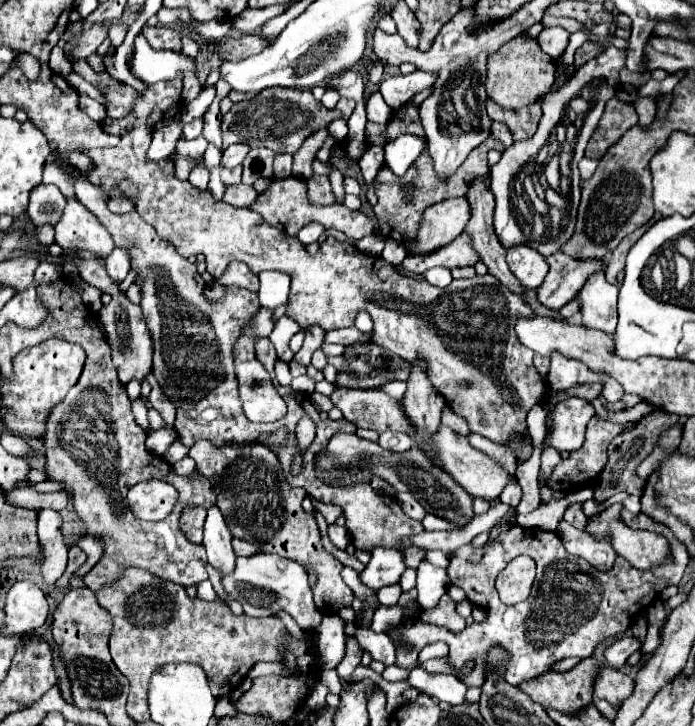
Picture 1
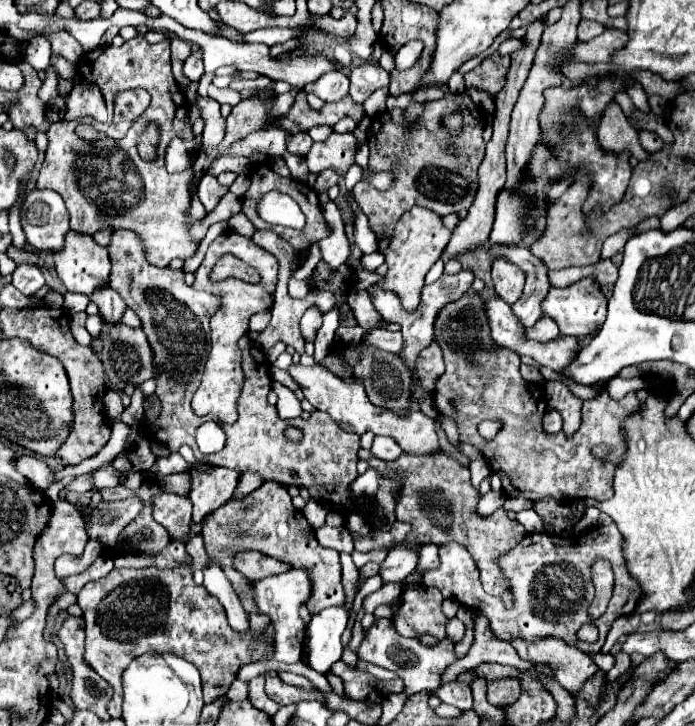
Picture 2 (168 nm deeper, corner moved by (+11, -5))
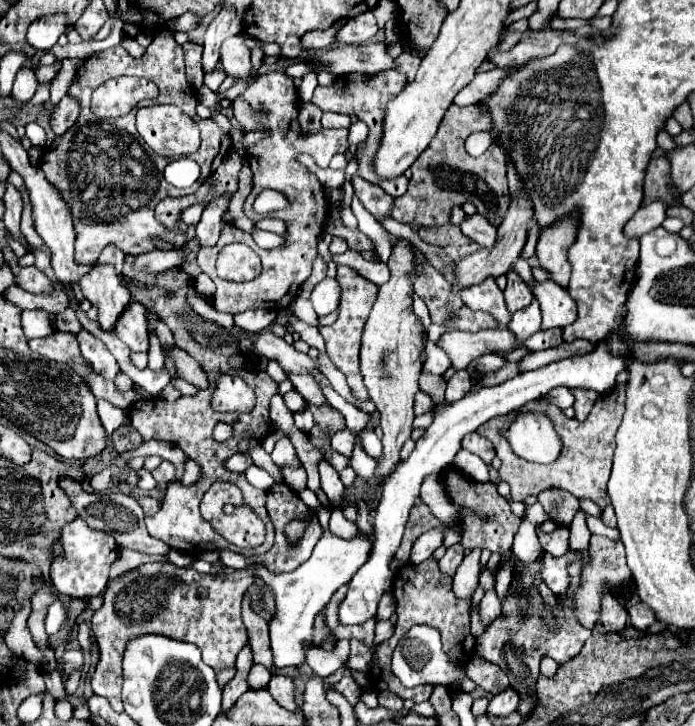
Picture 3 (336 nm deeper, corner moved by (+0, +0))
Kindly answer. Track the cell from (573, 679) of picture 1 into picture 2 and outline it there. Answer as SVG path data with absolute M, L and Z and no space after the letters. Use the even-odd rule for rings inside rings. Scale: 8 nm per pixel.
M498 679L488 683L488 701L492 705L508 705L520 697L520 687L518 679Z

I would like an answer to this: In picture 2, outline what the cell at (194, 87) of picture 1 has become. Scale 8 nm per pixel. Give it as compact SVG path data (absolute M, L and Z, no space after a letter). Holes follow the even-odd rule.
M196 51L196 53L192 53L192 55L186 59L186 63L184 63L184 77L190 79L190 81L194 81L194 79L200 79L202 73L204 73L202 53Z

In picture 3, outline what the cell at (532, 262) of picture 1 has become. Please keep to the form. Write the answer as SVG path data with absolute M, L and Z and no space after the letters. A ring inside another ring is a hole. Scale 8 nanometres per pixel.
M513 270L507 272L507 288L505 288L505 304L511 314L515 314L521 308L527 308L533 300L531 290L527 284L521 280L521 276Z

